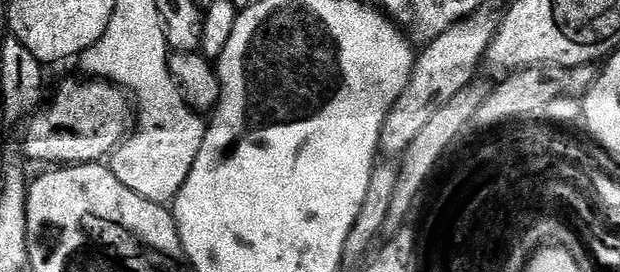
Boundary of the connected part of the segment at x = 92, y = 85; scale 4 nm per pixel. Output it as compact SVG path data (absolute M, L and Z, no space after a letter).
M81 78L64 80L54 100L50 104L47 102L25 124L28 158L38 163L50 163L46 165L96 163L113 155L131 134L136 115L127 92L105 79Z

